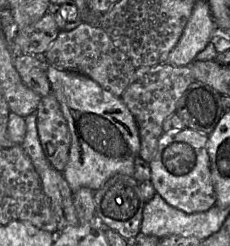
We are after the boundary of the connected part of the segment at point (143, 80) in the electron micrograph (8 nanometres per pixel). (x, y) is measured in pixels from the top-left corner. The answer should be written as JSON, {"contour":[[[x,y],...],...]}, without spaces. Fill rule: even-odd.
{"contour":[[[162,63],[135,70],[121,99],[135,118],[140,135],[139,157],[146,163],[152,161],[156,154],[158,140],[164,133],[163,122],[175,114],[178,101],[193,82],[195,78],[190,66],[177,67]]]}

